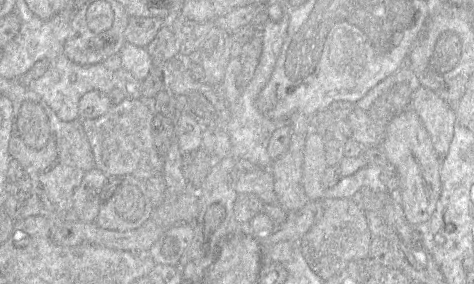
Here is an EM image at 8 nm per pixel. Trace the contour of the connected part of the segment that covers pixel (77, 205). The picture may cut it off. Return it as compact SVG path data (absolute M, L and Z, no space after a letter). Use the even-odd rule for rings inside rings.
M93 167L83 177L73 195L72 214L84 222L94 222L99 213L100 192L107 176Z

